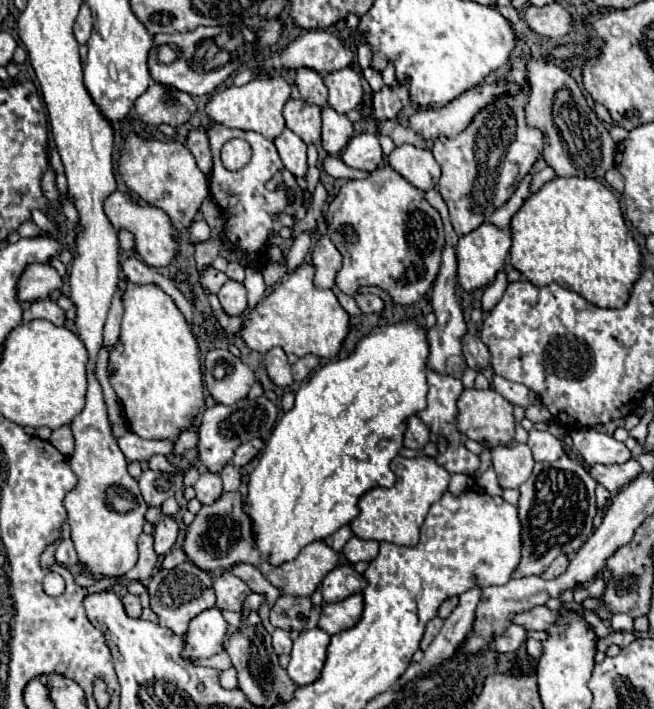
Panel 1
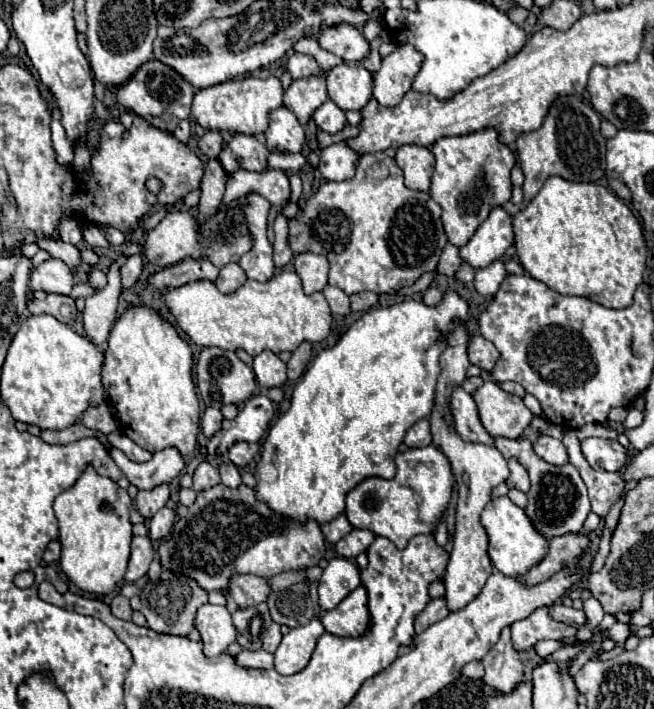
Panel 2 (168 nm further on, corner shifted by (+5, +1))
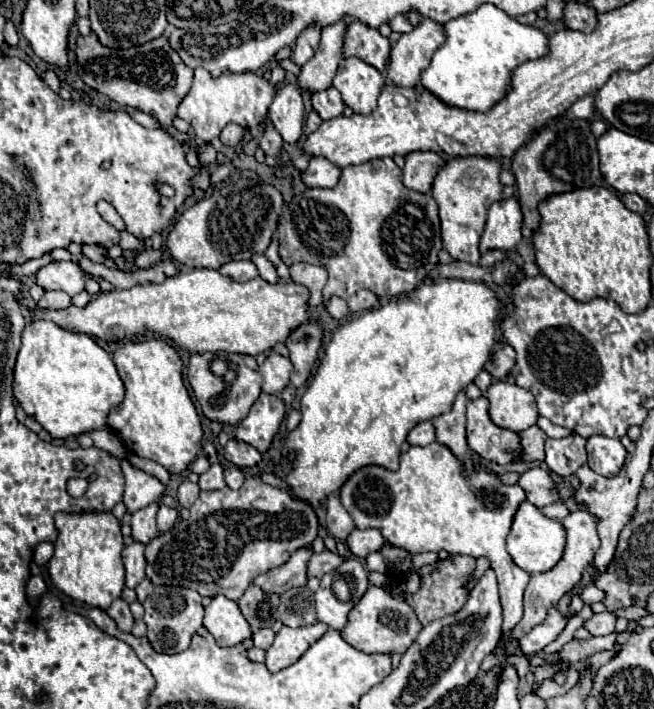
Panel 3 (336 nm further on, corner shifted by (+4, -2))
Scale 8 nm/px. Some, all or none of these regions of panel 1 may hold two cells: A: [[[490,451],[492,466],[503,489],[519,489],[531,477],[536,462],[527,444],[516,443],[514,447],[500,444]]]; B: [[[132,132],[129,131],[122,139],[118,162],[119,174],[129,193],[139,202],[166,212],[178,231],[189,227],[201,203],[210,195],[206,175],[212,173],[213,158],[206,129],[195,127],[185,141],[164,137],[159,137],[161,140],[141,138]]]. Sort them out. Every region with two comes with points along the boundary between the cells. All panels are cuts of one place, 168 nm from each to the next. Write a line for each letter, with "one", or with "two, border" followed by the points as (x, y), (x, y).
A: one
B: two, border (183, 141), (183, 144), (193, 156), (196, 165), (206, 174)

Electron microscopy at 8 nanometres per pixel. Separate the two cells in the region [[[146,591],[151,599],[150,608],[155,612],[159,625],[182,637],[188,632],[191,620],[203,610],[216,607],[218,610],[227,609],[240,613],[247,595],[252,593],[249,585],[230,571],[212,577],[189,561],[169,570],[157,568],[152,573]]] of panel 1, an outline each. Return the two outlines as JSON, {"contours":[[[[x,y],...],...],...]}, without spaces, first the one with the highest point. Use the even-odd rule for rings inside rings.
{"contours":[[[[184,561],[173,569],[157,568],[146,587],[151,599],[151,610],[155,612],[159,625],[169,628],[174,634],[184,637],[195,616],[203,610],[216,607],[216,596],[212,590],[212,576],[199,570],[195,564]]],[[[230,571],[216,575],[212,579],[212,590],[216,596],[216,608],[240,613],[247,595],[252,593],[249,585]]]]}

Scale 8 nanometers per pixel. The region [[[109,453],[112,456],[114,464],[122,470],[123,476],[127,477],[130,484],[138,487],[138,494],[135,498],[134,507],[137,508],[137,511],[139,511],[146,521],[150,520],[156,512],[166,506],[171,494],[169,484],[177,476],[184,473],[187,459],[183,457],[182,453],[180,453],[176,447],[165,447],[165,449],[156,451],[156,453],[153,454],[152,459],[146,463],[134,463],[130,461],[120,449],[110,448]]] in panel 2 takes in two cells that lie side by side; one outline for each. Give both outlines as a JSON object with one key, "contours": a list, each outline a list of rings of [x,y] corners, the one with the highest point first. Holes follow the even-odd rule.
{"contours":[[[[165,447],[153,454],[152,459],[146,463],[134,463],[126,457],[120,449],[110,448],[114,464],[122,470],[130,484],[138,487],[138,490],[152,489],[162,483],[170,484],[177,476],[184,473],[187,459],[176,447]]],[[[162,483],[155,485],[152,489],[138,490],[135,506],[137,511],[147,520],[150,520],[156,512],[166,506],[170,498],[171,490],[169,484]]]]}

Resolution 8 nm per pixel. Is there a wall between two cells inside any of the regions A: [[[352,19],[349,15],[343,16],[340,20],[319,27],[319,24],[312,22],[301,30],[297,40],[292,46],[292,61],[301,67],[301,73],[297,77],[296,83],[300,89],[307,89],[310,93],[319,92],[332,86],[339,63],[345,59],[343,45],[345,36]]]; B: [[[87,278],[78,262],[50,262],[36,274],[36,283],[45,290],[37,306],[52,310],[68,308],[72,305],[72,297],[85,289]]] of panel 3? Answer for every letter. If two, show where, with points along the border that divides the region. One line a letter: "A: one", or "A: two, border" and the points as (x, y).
A: two, border (321, 27), (317, 47), (301, 67)
B: two, border (45, 291), (47, 289), (60, 289), (72, 296)

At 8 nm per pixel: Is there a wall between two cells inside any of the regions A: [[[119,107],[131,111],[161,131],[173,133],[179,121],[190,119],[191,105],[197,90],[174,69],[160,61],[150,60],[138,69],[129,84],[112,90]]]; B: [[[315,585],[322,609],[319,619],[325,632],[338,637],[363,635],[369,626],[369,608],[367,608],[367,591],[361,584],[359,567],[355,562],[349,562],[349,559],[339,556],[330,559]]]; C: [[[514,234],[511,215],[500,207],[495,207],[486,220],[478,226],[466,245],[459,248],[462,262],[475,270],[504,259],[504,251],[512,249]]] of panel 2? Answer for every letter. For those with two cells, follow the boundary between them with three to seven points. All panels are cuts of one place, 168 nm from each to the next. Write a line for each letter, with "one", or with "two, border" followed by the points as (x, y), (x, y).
A: one
B: two, border (360, 585), (349, 592), (335, 606), (322, 612)
C: one

